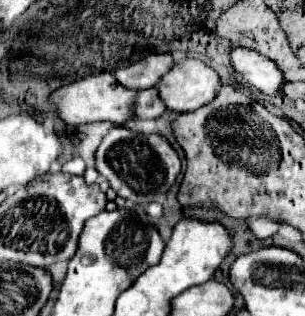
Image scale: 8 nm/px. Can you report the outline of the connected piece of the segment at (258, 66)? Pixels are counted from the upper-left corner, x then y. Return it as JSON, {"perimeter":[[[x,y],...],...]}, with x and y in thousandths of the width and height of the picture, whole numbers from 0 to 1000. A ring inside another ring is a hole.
{"perimeter":[[[770,149],[770,155],[757,155],[751,174],[757,174],[770,231],[784,231],[816,275],[836,275],[889,307],[915,301],[928,244],[889,187],[875,187],[869,174],[856,174],[836,155],[810,155],[810,149]]]}

